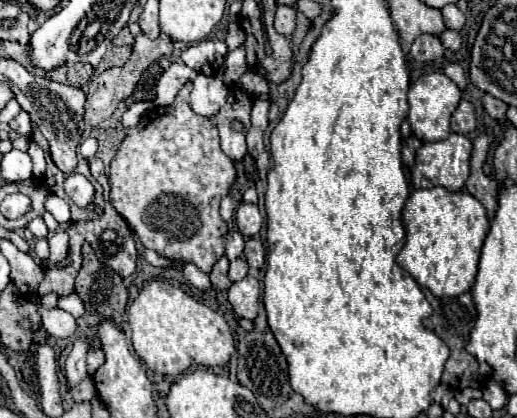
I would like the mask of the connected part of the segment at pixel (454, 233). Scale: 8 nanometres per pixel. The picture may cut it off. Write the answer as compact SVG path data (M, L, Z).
M445 187L417 189L409 195L403 207L403 227L405 227L405 247L397 255L397 265L403 267L421 287L427 287L435 297L457 297L473 287L477 275L477 263L483 239L489 231L489 217L485 207L465 189L449 191Z

